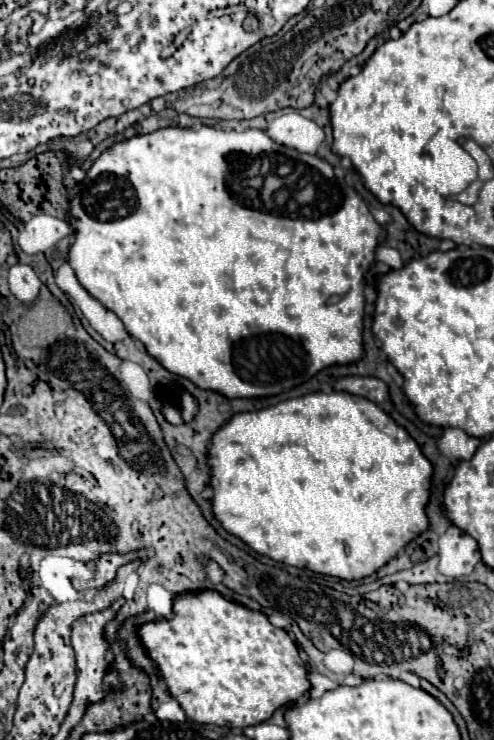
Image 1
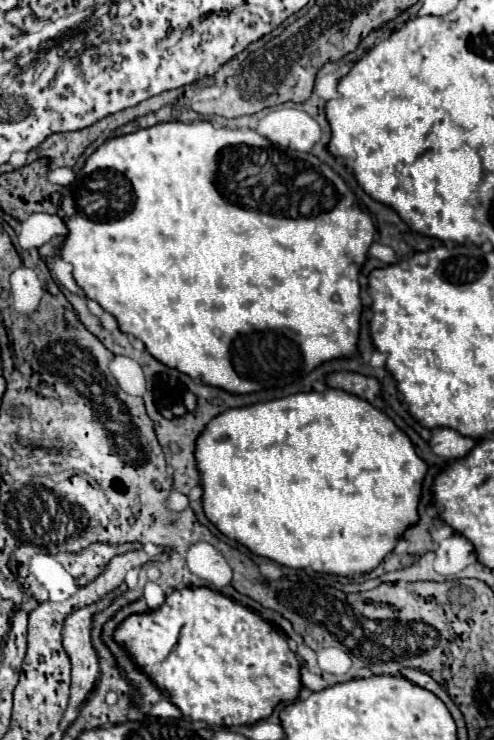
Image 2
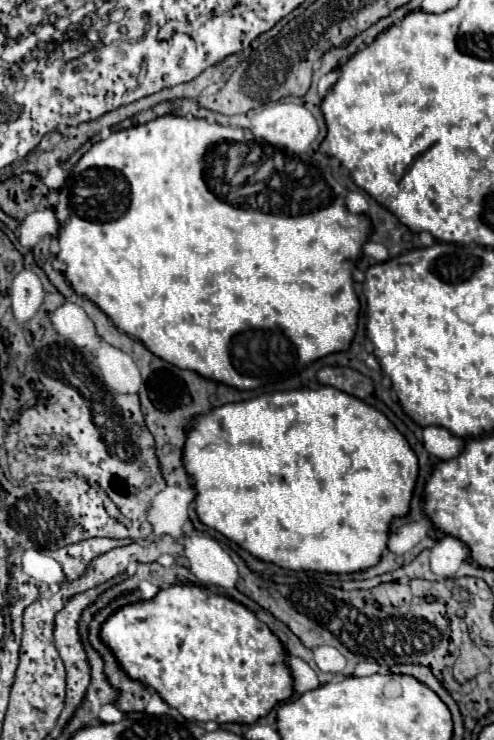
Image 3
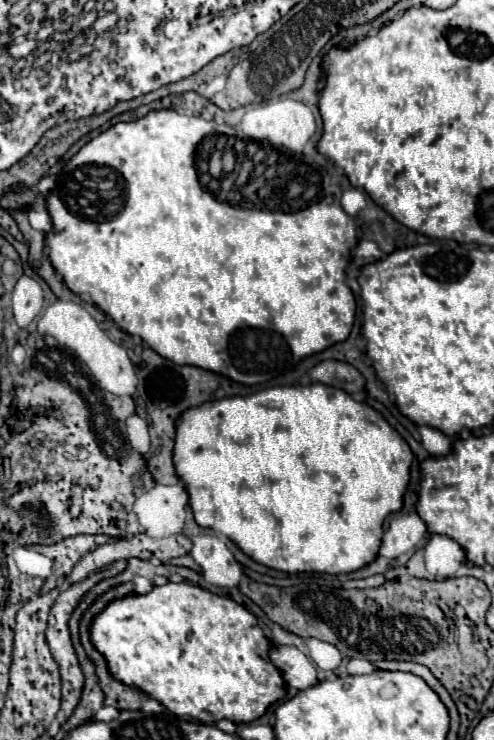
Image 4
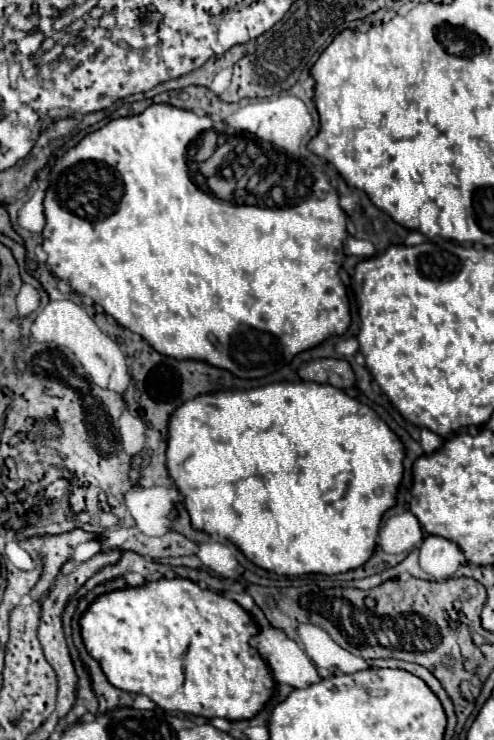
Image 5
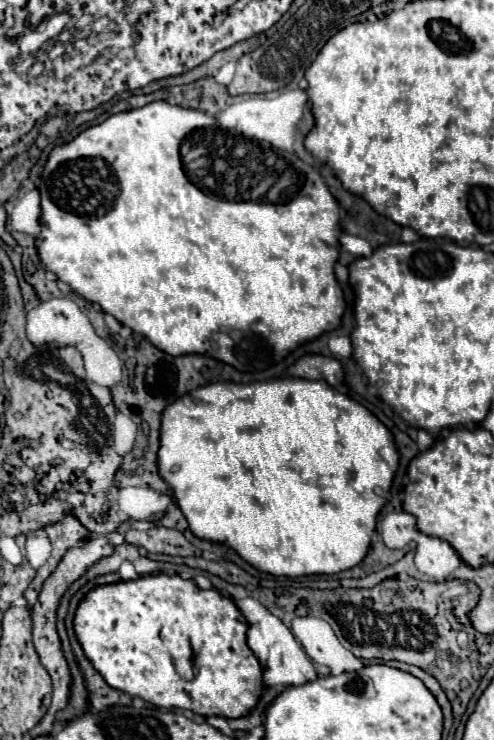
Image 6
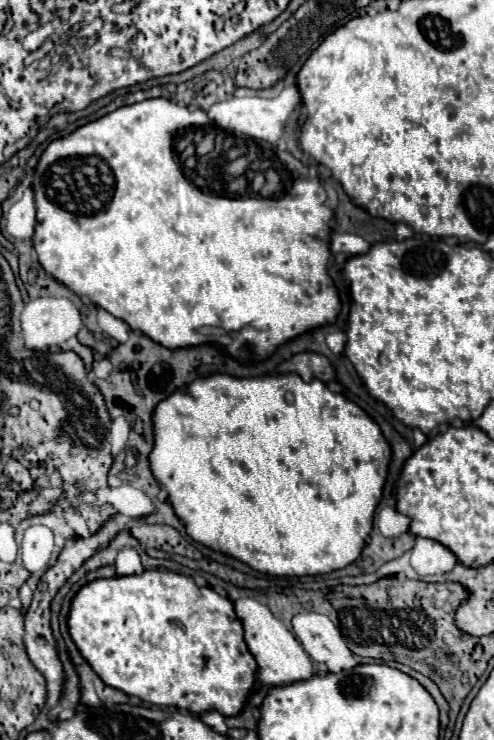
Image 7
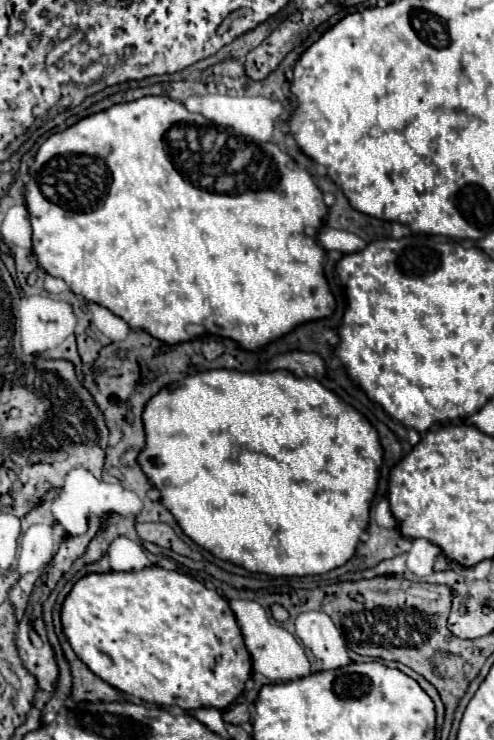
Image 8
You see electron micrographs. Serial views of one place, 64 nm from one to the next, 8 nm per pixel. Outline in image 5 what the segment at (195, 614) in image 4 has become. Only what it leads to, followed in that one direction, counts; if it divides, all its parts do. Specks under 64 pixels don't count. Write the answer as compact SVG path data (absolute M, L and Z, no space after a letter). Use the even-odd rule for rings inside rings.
M160 578L142 586L126 586L100 594L80 616L80 632L88 654L98 660L108 682L130 694L144 694L156 706L170 712L184 712L204 718L250 720L274 692L268 664L248 640L258 632L250 614L234 600L200 588L184 578Z

